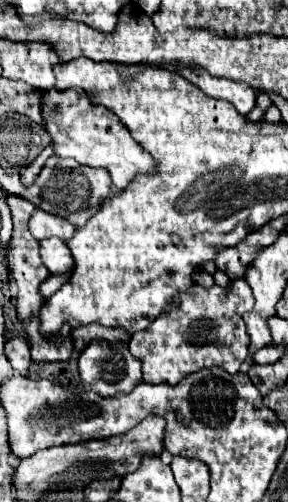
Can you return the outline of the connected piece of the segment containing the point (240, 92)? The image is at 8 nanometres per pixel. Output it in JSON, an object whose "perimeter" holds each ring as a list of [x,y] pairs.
{"perimeter":[[[184,74],[184,78],[194,82],[204,94],[228,100],[240,114],[248,114],[254,108],[256,92],[242,82],[210,78],[210,74]]]}

